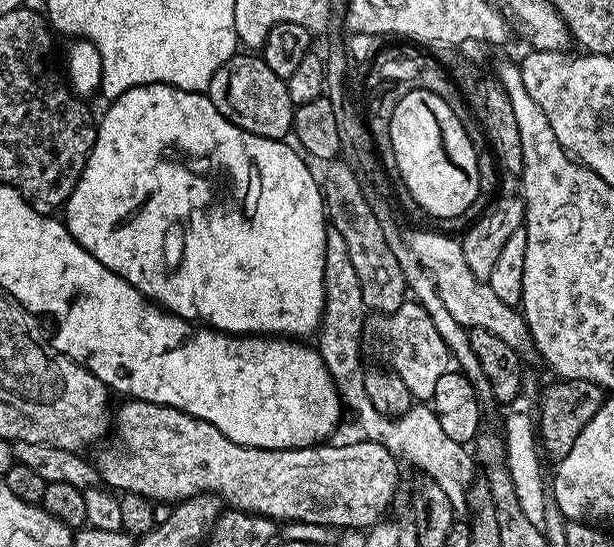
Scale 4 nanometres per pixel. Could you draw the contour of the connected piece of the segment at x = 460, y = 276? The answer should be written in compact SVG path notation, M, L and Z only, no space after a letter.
M424 230L413 233L411 237L408 235L405 243L419 265L433 278L437 294L441 294L441 302L445 302L449 314L453 314L463 328L489 330L489 334L497 334L501 342L509 342L509 346L516 350L523 350L526 345L528 347L529 333L522 311L516 305L501 302L501 298L493 294L488 281L476 278L473 270L469 270L469 262L465 262L462 243L454 235Z

